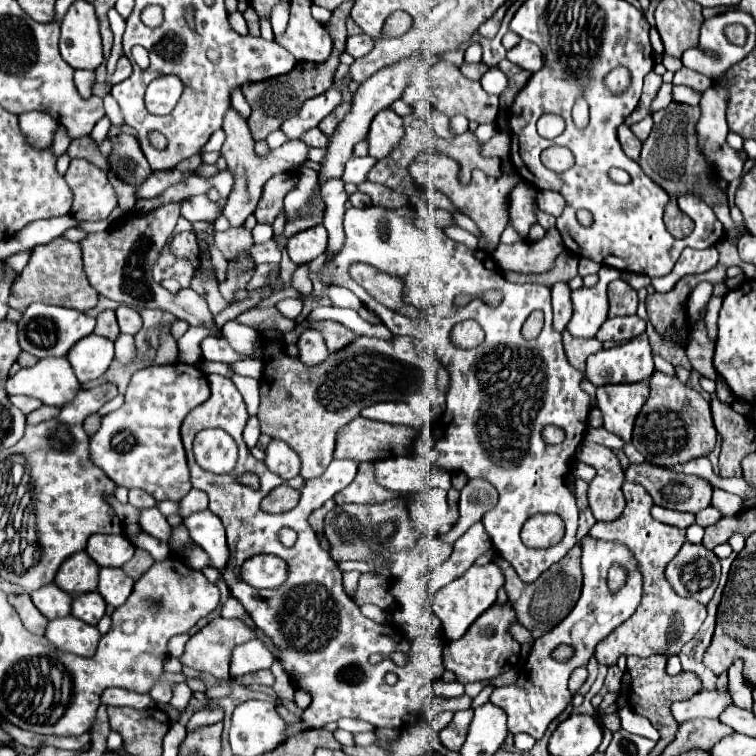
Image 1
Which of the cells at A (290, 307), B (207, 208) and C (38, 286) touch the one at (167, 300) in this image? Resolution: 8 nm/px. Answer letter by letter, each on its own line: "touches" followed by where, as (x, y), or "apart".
A: apart
B: touches (180, 208)
C: touches (84, 270)

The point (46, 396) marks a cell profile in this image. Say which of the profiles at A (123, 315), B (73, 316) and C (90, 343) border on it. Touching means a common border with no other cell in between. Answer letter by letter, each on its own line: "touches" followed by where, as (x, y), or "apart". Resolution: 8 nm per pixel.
A: apart
B: touches (52, 356)
C: touches (74, 371)

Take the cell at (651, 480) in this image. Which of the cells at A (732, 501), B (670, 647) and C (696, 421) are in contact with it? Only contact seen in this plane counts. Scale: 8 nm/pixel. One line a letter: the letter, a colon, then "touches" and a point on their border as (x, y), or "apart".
A: touches (711, 495)
B: touches (644, 488)
C: touches (657, 464)

